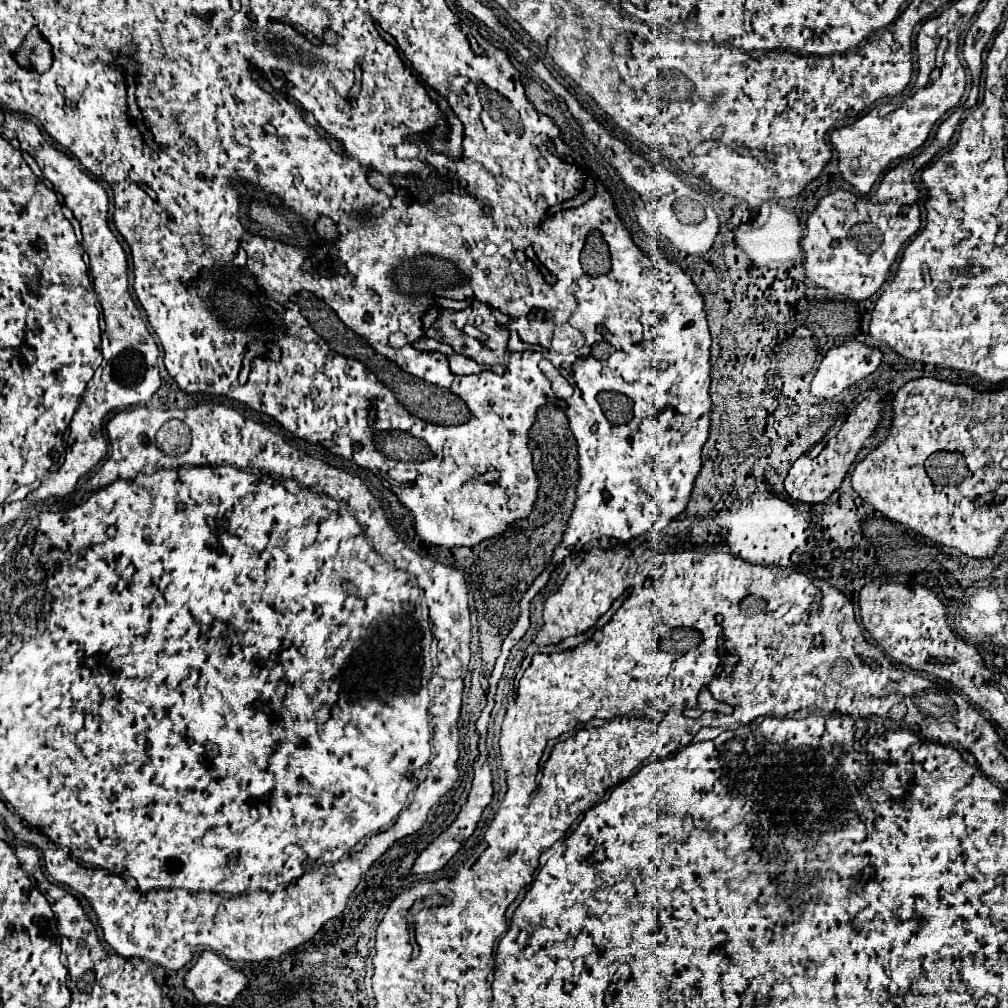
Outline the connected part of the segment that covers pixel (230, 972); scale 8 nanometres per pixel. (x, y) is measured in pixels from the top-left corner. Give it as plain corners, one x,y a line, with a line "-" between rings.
204,951
186,975
186,987
200,1003
232,1005
246,985
246,975
232,969
212,951

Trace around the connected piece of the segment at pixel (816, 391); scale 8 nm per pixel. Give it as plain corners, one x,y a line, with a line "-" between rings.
850,341
850,345
844,343
840,347
832,347
824,355
820,369
812,381
812,395
820,399
836,397
856,381
874,373
880,361
882,351
860,341

